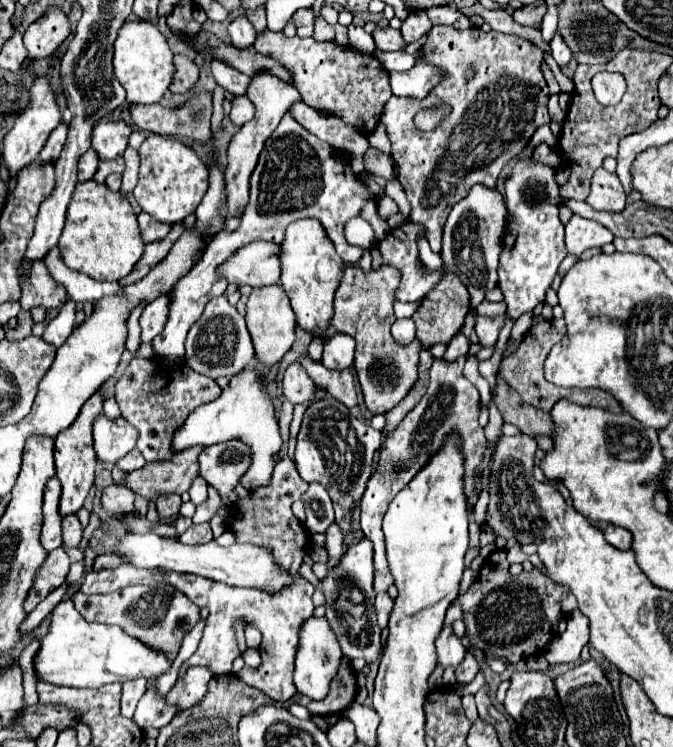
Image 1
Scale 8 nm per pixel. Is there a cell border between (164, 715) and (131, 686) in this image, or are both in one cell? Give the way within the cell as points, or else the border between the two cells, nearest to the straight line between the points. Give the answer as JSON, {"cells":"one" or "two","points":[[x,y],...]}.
{"cells":"two","points":[[131,719],[134,716],[136,707],[138,706],[140,699],[143,699],[143,696],[146,694],[147,682]]}

